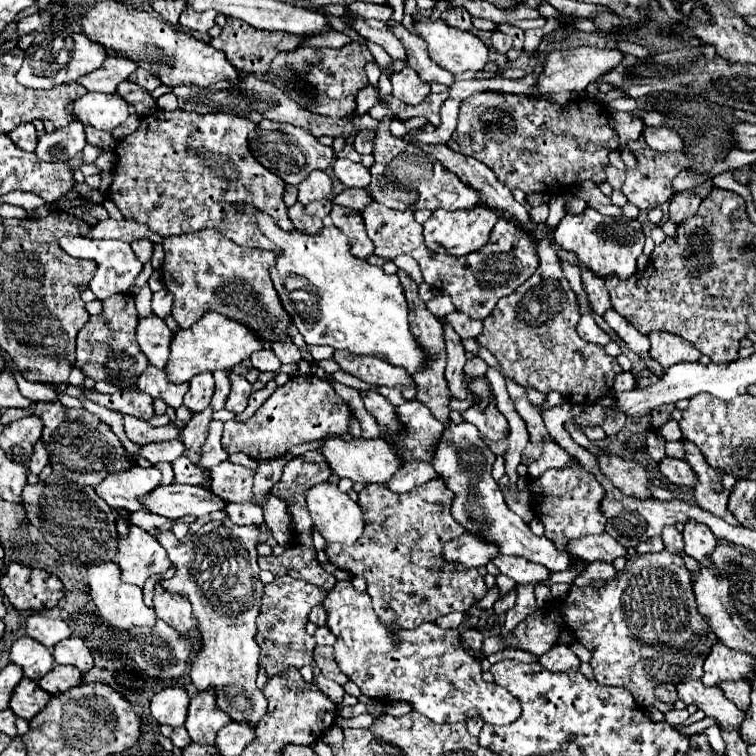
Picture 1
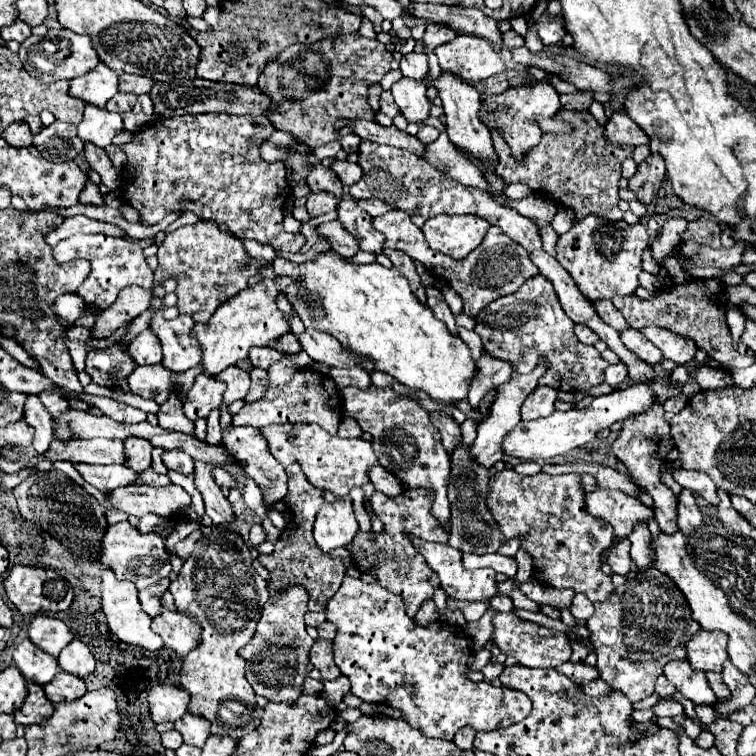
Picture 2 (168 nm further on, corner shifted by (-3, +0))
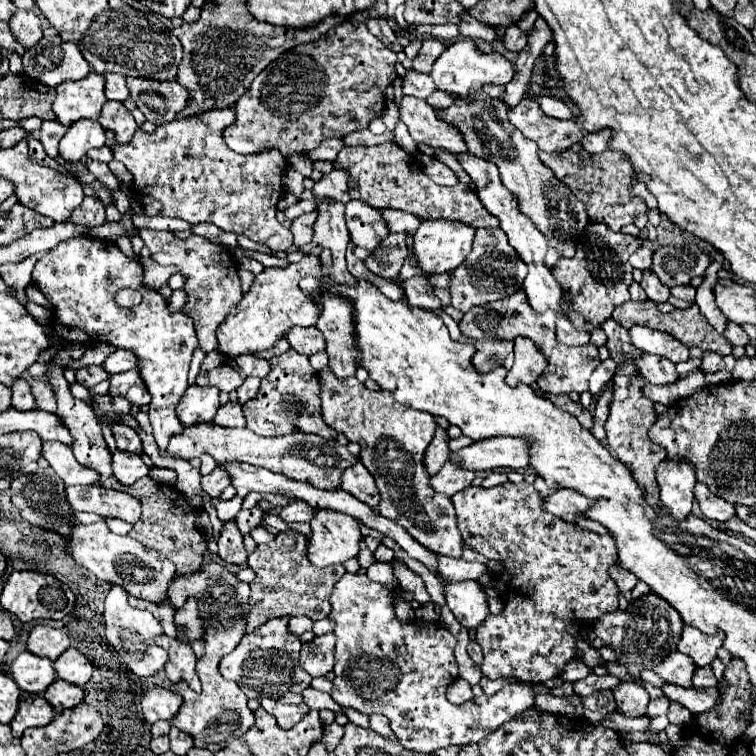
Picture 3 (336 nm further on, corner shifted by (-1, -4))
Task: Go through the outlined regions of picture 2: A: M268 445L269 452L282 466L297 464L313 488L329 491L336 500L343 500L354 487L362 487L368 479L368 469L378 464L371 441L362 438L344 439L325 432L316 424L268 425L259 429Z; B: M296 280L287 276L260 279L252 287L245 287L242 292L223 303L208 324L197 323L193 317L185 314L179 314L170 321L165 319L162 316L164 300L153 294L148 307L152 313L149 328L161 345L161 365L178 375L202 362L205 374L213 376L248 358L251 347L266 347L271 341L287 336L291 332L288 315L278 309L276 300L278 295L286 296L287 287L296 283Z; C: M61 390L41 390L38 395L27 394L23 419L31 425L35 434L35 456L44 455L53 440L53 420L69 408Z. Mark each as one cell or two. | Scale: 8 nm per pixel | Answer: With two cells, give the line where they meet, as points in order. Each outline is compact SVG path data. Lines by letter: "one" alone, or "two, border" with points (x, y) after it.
A: one
B: two, border (197, 323), (191, 332), (200, 345), (202, 361)
C: two, border (38, 395), (39, 400), (53, 419)

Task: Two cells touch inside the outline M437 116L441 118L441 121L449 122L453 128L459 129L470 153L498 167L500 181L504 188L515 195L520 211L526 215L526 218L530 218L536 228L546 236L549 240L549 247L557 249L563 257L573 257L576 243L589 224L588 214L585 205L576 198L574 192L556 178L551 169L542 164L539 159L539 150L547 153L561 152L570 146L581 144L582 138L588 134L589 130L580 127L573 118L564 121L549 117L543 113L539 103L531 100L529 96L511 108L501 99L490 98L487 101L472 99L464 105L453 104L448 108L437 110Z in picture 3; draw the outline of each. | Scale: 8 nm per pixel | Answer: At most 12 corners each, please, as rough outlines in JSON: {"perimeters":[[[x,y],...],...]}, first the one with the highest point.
{"perimeters":[[[526,96],[510,124],[539,150],[561,152],[588,134],[575,119],[555,119]],[[501,99],[437,110],[498,167],[549,247],[573,257],[585,205]]]}

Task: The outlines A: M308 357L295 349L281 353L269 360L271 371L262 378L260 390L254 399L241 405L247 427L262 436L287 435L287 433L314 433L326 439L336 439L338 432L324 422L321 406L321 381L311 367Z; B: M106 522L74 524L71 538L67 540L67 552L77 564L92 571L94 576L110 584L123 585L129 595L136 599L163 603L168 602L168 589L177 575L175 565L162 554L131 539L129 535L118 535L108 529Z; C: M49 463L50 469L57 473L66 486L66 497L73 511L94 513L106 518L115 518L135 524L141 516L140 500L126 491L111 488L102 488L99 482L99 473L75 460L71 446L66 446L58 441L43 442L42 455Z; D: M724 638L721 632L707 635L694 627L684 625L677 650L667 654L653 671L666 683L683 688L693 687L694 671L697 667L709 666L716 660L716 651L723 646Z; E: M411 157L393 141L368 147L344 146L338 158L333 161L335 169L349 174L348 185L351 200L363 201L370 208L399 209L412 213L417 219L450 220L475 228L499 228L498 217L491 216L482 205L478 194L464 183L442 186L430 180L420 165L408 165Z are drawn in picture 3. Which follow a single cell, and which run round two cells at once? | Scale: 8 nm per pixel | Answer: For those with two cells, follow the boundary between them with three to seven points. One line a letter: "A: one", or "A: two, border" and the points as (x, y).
A: one
B: one
C: two, border (99, 483), (82, 484), (66, 486)
D: two, border (677, 651), (687, 655), (697, 666)
E: one

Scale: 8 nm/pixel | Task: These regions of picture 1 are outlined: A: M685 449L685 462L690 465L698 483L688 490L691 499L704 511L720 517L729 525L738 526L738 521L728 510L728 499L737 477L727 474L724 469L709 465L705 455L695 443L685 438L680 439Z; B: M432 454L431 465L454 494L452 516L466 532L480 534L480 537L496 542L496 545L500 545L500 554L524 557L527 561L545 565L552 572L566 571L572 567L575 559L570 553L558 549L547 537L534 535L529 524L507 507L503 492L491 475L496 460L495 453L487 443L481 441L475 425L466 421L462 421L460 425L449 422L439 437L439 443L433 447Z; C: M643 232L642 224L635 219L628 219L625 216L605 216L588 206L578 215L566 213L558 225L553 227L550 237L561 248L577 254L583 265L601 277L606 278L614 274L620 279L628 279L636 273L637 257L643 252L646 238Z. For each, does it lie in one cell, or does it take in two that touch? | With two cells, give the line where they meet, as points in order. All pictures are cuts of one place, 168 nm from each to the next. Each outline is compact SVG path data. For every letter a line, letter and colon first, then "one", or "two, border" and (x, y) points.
A: one
B: one
C: one

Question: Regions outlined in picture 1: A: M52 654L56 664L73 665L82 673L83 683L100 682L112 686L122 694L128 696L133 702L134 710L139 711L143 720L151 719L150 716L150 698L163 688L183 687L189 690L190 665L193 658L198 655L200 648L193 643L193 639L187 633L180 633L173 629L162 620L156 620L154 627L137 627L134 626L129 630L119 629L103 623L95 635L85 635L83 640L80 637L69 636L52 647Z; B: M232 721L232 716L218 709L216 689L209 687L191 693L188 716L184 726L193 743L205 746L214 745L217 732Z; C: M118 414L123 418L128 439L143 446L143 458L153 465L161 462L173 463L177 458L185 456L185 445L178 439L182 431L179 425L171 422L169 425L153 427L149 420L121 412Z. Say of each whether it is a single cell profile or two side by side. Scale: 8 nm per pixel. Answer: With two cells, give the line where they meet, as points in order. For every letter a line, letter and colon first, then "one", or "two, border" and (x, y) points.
A: two, border (82, 641), (93, 657), (93, 665), (82, 674)
B: one
C: two, border (177, 438), (150, 441), (143, 446)

